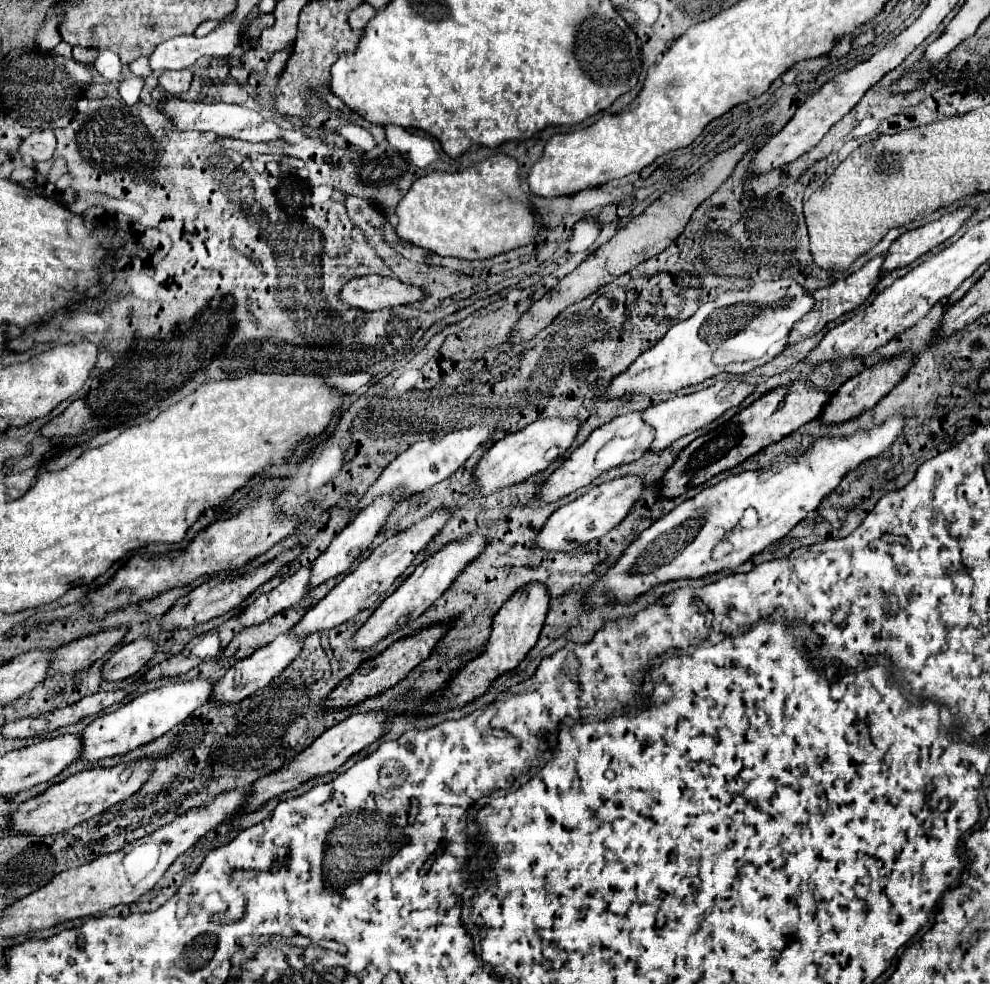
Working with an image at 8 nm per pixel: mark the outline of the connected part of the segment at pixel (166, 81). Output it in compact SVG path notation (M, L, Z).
M182 69L182 71L164 71L158 81L160 81L160 87L164 87L168 93L180 95L180 93L190 89L192 73L188 69Z

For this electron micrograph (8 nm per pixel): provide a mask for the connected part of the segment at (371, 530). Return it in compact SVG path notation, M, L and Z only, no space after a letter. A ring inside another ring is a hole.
M382 497L382 499L374 501L372 507L364 509L364 511L362 511L348 527L344 527L344 529L334 537L334 541L330 543L330 547L328 547L328 549L326 549L326 551L310 565L310 571L312 571L312 577L310 577L310 589L318 587L320 583L324 583L324 581L330 579L330 577L338 577L340 573L344 573L344 571L356 561L356 557L358 557L360 553L364 553L364 551L370 547L370 543L374 541L376 533L382 529L386 517L390 515L390 511L392 511L398 503L400 503L400 501L396 501L396 499Z

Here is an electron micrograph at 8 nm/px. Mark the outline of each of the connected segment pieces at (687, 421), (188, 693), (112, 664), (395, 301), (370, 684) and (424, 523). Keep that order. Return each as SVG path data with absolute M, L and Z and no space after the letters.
M722 379L722 381L716 381L716 385L706 387L702 391L696 391L696 393L690 393L690 395L676 395L668 401L650 405L648 409L642 411L642 417L646 419L646 425L650 425L654 429L654 441L652 441L648 451L650 453L660 453L666 447L670 447L676 439L702 429L704 425L712 423L722 413L726 413L730 407L738 407L752 393L752 389L754 389L754 385L750 385L750 383L736 381L736 379Z
M186 681L186 683L170 683L152 691L146 691L144 695L136 697L128 705L122 705L120 709L106 713L102 717L96 717L84 731L82 731L82 755L78 759L82 761L100 761L114 755L124 755L136 747L142 747L160 735L164 735L174 725L182 723L194 709L202 707L210 697L212 685L210 681Z
M142 637L132 641L118 651L102 665L102 679L104 681L122 681L134 673L138 673L154 655L156 643L150 637Z
M354 277L348 281L340 293L340 299L352 307L364 311L376 311L384 307L398 307L422 301L426 293L420 287L406 285L394 277Z
M434 625L430 629L422 629L416 635L404 637L396 643L392 643L384 653L364 661L350 677L346 677L346 681L340 681L336 685L336 689L330 693L330 697L326 697L326 709L348 709L354 705L360 705L362 701L380 695L382 691L394 687L400 679L404 679L410 669L414 669L420 661L424 661L426 657L430 657L436 641L446 633L446 629L442 629L442 625Z
M438 509L432 515L428 515L426 519L422 519L420 523L416 523L414 527L392 535L390 539L386 539L382 545L378 545L368 559L364 559L350 575L346 575L324 599L320 599L314 607L310 607L306 611L306 615L302 617L302 621L298 621L298 625L294 625L294 629L290 629L288 633L294 637L308 637L310 633L318 633L318 631L328 631L336 625L346 623L348 619L356 617L362 609L368 609L376 603L376 599L390 589L390 585L396 581L396 577L400 577L410 563L414 561L416 553L422 551L430 539L436 535L438 529L442 529L442 525L450 519L450 509Z

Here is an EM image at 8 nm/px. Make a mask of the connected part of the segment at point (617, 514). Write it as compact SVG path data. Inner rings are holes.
M630 475L612 479L594 487L586 495L554 511L550 519L546 521L546 525L540 529L538 537L534 539L534 547L546 549L546 551L572 551L584 543L590 543L592 539L600 539L628 515L628 511L638 501L640 493L642 493L642 481Z

